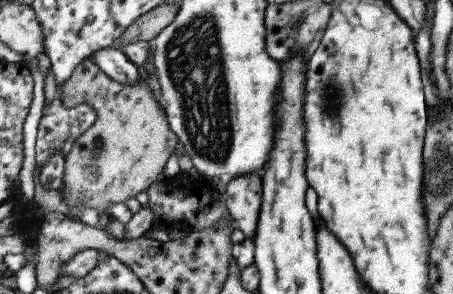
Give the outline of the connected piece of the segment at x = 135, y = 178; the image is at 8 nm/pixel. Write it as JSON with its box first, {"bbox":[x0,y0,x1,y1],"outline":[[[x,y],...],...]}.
{"bbox":[58,59,180,213],"outline":[[[85,59],[71,74],[71,78],[61,86],[61,102],[65,108],[80,104],[88,104],[96,114],[93,126],[83,132],[74,141],[71,151],[65,157],[63,187],[58,191],[59,196],[65,196],[65,203],[72,208],[95,208],[99,213],[106,211],[107,206],[119,202],[127,202],[137,194],[147,190],[159,175],[165,170],[169,156],[180,140],[177,134],[169,128],[165,111],[153,98],[153,92],[142,74],[141,82],[129,86],[119,84],[109,78],[97,64],[90,59]]]}

